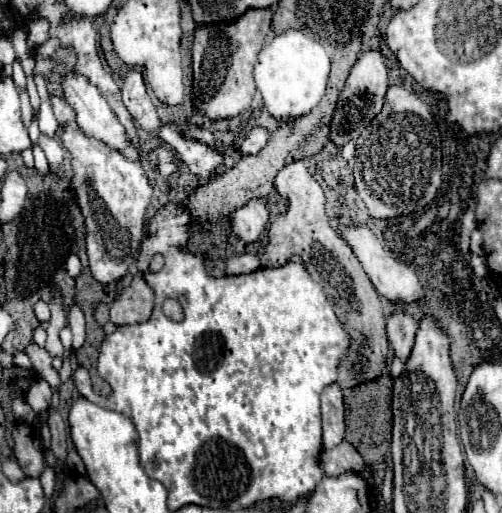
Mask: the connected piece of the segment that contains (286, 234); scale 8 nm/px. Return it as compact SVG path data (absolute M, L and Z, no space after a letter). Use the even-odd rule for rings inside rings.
M303 161L285 165L277 173L273 185L277 193L287 199L287 209L285 213L277 213L271 219L269 243L261 255L261 267L275 269L285 265L293 255L299 255L311 279L321 283L327 299L333 303L337 319L341 321L343 329L351 339L349 349L339 363L337 385L341 389L355 387L359 383L367 383L371 379L381 377L389 353L381 297L377 295L373 283L369 281L349 243L343 241L331 229L329 219L325 217L325 195L321 185L311 177Z

